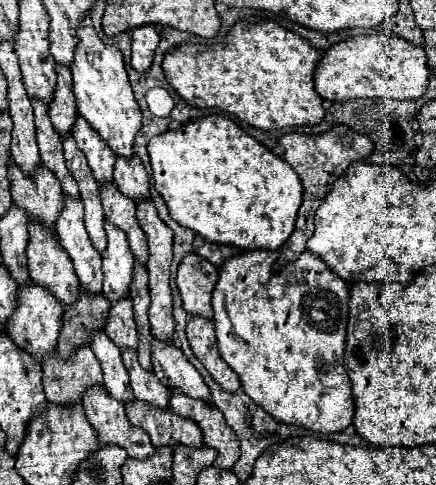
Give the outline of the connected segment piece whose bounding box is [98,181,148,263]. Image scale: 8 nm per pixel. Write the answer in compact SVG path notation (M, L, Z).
M114 181L98 185L98 191L100 191L100 199L102 199L102 205L104 205L106 219L110 223L114 223L116 227L120 227L122 231L126 231L134 257L140 259L142 263L146 263L148 245L146 245L146 235L140 229L138 219L136 219L134 201L130 197L122 195Z

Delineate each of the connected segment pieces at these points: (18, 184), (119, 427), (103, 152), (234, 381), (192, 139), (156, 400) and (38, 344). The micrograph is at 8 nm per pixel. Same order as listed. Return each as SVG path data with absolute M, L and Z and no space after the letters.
M10 157L8 163L8 179L10 179L10 193L12 201L20 203L28 211L30 217L36 217L44 221L48 227L54 229L56 215L60 213L60 183L48 167L42 163L36 165L36 171L32 175L26 175Z
M104 385L88 387L84 391L82 405L86 409L88 421L98 431L100 443L116 441L128 451L130 457L138 459L152 455L154 447L150 443L150 435L128 421L124 405L112 395L108 395L108 389Z
M76 115L76 123L72 127L72 135L74 135L78 147L84 151L84 155L88 159L88 165L90 165L96 181L98 183L112 181L114 155L106 147L108 143L104 143L104 139L96 131L92 131L90 123L86 123L82 119L82 115Z
M190 317L186 325L186 337L188 343L198 357L198 361L208 369L208 373L224 387L226 391L238 391L240 379L230 367L224 363L224 359L218 353L216 335L214 335L214 321L208 321L204 317Z
M220 113L188 121L176 131L166 131L148 141L154 187L170 209L170 217L202 235L206 241L234 245L240 249L278 249L294 231L298 207L302 203L302 183L298 173L254 137L242 131L232 119Z
M124 347L122 349L122 361L128 369L128 375L130 375L130 385L134 389L134 397L140 399L140 401L148 401L148 403L154 403L158 407L168 407L168 399L170 399L170 393L168 393L168 387L164 387L160 383L160 379L156 379L154 371L148 371L144 369L140 363L138 363L138 355L136 355L136 349L130 349L130 347Z
M34 281L24 283L18 287L16 307L6 323L8 325L6 331L8 331L10 339L14 339L16 345L34 353L38 357L38 361L42 361L44 353L52 353L56 349L56 339L58 339L58 331L60 331L60 311L64 311L62 303L46 287L40 287Z

